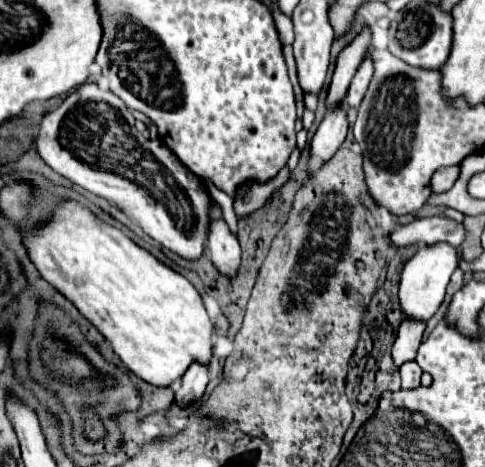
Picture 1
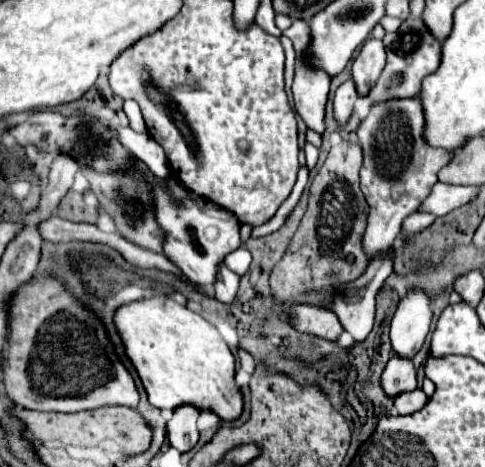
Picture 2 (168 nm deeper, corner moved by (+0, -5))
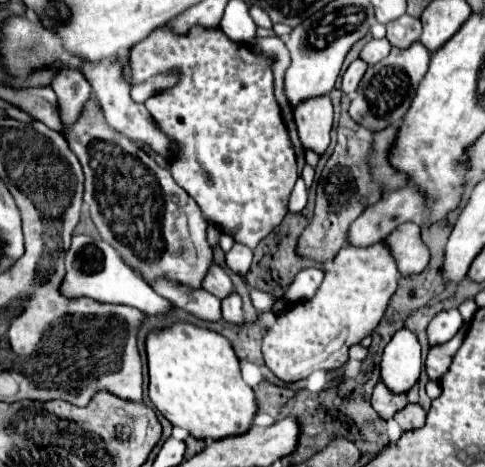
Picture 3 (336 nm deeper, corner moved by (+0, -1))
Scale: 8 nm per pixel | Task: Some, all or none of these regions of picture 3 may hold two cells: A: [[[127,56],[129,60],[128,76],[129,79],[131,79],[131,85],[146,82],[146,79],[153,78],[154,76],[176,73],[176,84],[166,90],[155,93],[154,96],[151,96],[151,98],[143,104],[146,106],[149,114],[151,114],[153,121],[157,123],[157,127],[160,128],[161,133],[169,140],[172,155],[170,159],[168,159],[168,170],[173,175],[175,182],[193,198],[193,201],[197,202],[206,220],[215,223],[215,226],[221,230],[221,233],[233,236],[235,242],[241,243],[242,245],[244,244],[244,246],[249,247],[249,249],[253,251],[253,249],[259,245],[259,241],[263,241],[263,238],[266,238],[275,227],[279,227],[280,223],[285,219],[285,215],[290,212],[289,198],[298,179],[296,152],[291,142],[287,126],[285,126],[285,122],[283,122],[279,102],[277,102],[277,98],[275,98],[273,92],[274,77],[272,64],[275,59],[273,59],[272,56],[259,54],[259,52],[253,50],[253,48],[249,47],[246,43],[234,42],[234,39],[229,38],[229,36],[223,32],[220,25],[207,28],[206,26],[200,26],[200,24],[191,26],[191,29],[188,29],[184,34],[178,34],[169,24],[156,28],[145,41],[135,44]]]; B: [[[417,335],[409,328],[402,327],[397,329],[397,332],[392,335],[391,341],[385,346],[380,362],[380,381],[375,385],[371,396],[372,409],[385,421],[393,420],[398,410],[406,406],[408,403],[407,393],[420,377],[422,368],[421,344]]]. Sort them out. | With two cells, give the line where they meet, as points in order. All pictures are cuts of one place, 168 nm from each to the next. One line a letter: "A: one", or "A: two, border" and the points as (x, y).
A: one
B: two, border (380, 381), (393, 392), (406, 393)

